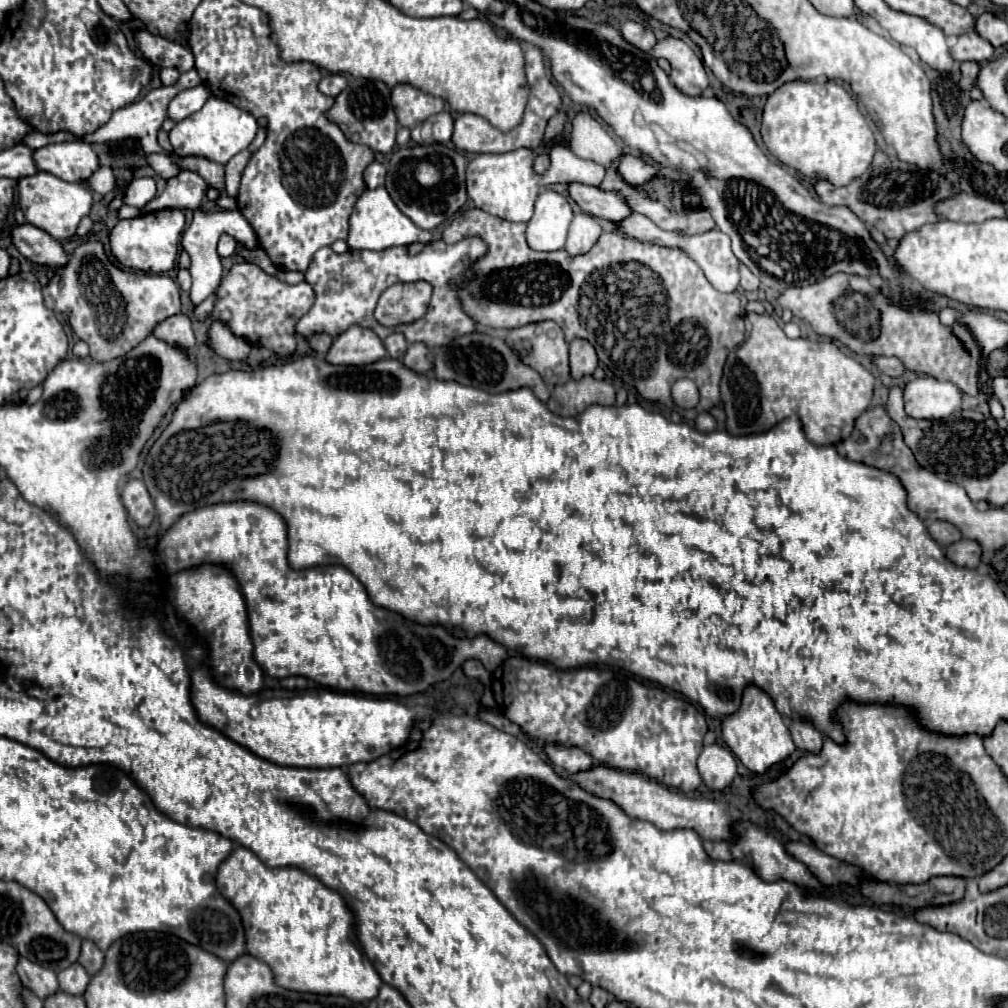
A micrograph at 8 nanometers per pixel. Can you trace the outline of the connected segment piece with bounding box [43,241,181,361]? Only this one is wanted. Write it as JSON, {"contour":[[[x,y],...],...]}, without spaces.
{"contour":[[[87,241],[75,249],[69,265],[55,271],[53,281],[43,289],[43,299],[49,309],[69,315],[73,331],[89,345],[95,361],[111,361],[129,353],[161,321],[181,311],[179,287],[171,277],[121,271],[107,259],[97,241]]]}

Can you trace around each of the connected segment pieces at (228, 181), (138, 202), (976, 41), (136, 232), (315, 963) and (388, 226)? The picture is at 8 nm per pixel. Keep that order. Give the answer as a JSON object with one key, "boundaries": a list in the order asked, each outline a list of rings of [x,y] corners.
{"boundaries":[[[[261,117],[261,119],[257,119],[257,123],[259,123],[259,131],[257,131],[257,137],[253,139],[253,143],[251,143],[247,149],[243,149],[241,153],[237,153],[237,155],[225,165],[225,191],[227,191],[229,197],[235,197],[235,195],[239,193],[241,173],[243,173],[245,165],[249,163],[251,155],[253,155],[253,153],[263,145],[263,141],[265,141],[265,135],[267,135],[267,119]]],[[[137,177],[127,187],[127,197],[123,197],[123,203],[143,209],[153,197],[155,197],[155,181],[151,177]]],[[[975,29],[959,35],[955,47],[951,49],[955,61],[989,61],[995,53],[993,45],[989,45],[989,41],[985,41]]],[[[163,209],[139,215],[135,219],[121,219],[109,235],[111,253],[121,265],[129,269],[145,273],[165,273],[175,265],[177,243],[181,239],[183,229],[185,229],[185,215],[181,209]]],[[[235,847],[235,851],[221,863],[217,889],[237,907],[245,921],[249,955],[265,961],[273,969],[277,985],[305,993],[343,995],[351,1001],[371,1001],[377,997],[383,981],[357,939],[355,913],[337,891],[325,887],[317,877],[297,867],[267,867],[251,849]]],[[[367,189],[359,199],[353,209],[353,217],[349,219],[349,237],[347,243],[351,249],[371,249],[371,251],[383,251],[389,247],[403,247],[411,243],[429,243],[431,241],[431,231],[419,229],[401,209],[393,203],[389,197],[387,189]]]]}

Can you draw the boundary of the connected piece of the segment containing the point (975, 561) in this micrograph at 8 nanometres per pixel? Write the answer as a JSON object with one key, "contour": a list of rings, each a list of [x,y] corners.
{"contour":[[[961,539],[945,547],[945,555],[959,567],[979,567],[981,563],[981,545],[971,539]]]}

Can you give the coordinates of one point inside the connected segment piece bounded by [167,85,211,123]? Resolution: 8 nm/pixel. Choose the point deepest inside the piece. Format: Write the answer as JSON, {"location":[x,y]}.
{"location":[191,100]}

